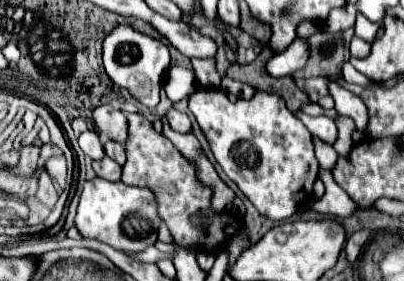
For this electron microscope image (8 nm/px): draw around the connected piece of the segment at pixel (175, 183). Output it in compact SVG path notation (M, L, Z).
M127 114L127 120L129 120L129 138L125 142L127 162L123 166L121 180L129 186L147 186L159 196L159 214L163 216L163 220L165 220L167 228L171 230L177 244L195 246L199 250L209 250L209 252L215 252L221 246L229 246L229 250L231 250L229 264L231 264L231 260L235 260L235 256L239 256L241 248L250 246L249 229L245 221L236 218L239 225L234 225L235 218L232 218L232 226L227 226L231 222L229 214L209 214L209 222L205 226L201 226L201 228L191 226L189 218L193 212L209 210L211 188L201 184L201 180L197 178L195 164L191 160L187 160L163 132L155 132L153 124L145 116Z

